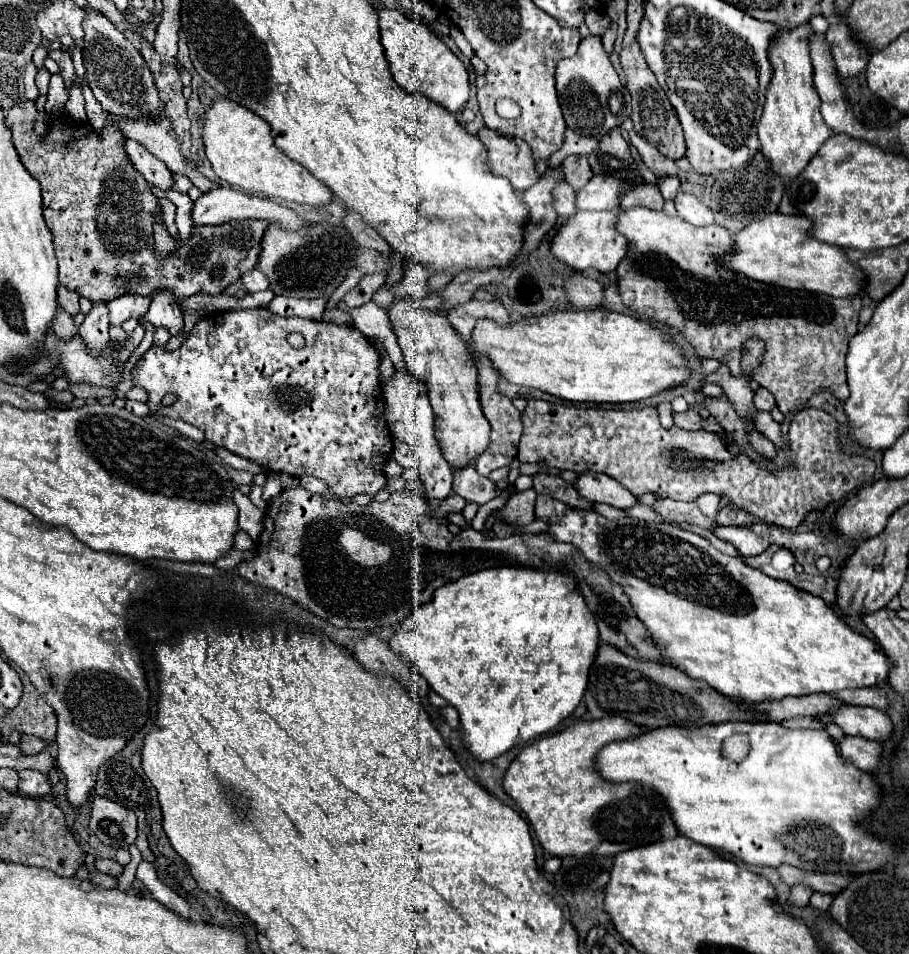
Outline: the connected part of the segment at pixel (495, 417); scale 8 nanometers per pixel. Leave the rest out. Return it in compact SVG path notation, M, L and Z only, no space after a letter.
M469 348L469 354L471 358L475 360L477 368L479 368L479 398L481 398L481 406L483 406L483 412L493 428L491 432L491 444L487 446L487 450L477 458L475 462L475 470L483 476L489 476L495 468L503 468L503 466L509 466L511 460L517 456L517 446L519 446L519 438L521 438L521 430L523 430L523 422L521 422L521 412L511 404L511 400L503 394L497 392L497 378L499 374L491 368L489 360L487 358L479 358L479 356L473 356L471 348Z

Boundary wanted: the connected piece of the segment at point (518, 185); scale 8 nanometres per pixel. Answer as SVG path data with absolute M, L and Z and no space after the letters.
M481 128L475 134L485 146L485 162L495 176L503 176L519 192L531 188L539 174L535 172L535 162L531 158L531 148L519 138L507 138L491 128Z

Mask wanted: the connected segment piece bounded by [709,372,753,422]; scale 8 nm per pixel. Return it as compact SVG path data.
M715 372L709 376L709 382L719 382L723 386L723 392L735 402L737 406L737 414L743 416L747 422L749 422L749 414L747 410L753 406L753 390L749 388L749 378L747 376L731 376L731 374L721 374L721 372Z

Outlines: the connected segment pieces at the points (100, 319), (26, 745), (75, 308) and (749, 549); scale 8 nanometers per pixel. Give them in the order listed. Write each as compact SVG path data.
M95 302L91 312L85 316L83 324L79 326L79 334L93 354L97 354L99 348L103 348L107 344L107 340L109 340L107 330L109 330L107 302Z
M21 734L21 740L19 740L19 750L21 750L21 754L25 754L25 756L35 756L35 754L39 754L47 744L43 742L43 740L39 740L39 738L35 738L35 736L27 736L27 734Z
M59 286L59 290L57 290L57 302L69 314L77 314L79 312L79 294L73 292L73 290L67 290L65 286Z
M727 526L727 528L715 528L713 530L715 536L719 536L721 540L727 540L729 544L735 544L739 556L743 558L751 558L751 556L759 556L767 550L769 542L759 538L757 534L753 534L751 530L747 528L733 528L733 526Z

